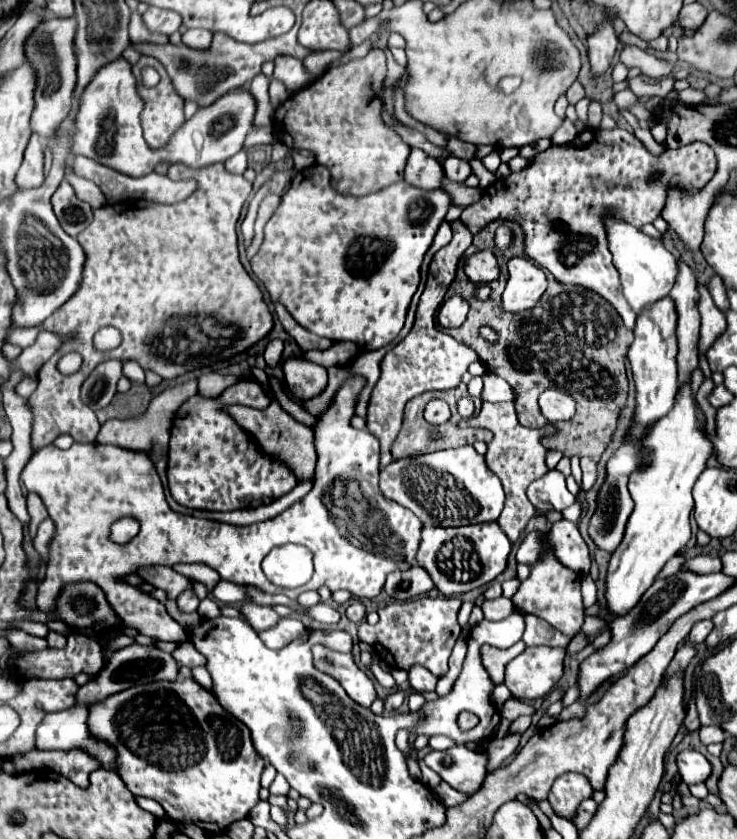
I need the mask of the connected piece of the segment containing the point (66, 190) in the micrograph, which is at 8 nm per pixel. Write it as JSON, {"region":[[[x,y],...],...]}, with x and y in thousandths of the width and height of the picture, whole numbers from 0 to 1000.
{"region":[[[90,213],[71,232],[71,247],[84,273],[98,282],[103,282],[109,275],[114,275],[122,268],[125,247],[100,232],[100,225]]]}

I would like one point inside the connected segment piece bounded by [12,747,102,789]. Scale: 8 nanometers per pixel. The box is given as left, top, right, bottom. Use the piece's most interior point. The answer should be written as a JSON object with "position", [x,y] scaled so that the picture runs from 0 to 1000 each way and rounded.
{"position":[103,909]}

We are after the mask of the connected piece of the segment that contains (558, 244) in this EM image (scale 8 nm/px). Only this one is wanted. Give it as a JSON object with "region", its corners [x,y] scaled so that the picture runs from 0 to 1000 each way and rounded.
{"region":[[[839,151],[830,156],[792,154],[773,170],[749,173],[746,178],[725,185],[719,194],[722,197],[711,199],[708,204],[692,206],[687,213],[673,213],[665,223],[659,223],[654,230],[657,235],[627,251],[624,263],[638,273],[638,278],[651,278],[665,263],[673,261],[703,263],[714,278],[714,299],[725,311],[730,311],[746,325],[752,325],[752,330],[760,337],[787,340],[817,352],[839,371],[847,387],[858,392],[863,385],[863,373],[855,368],[855,364],[849,364],[849,356],[841,349],[839,323],[830,316],[830,304],[825,299],[814,256],[817,251],[830,249],[839,251],[841,259],[847,259],[852,266],[860,266],[863,271],[885,266],[904,242],[904,223],[909,221],[909,213],[920,213],[920,206],[923,218],[928,223],[953,223],[966,213],[972,204],[972,185],[966,175],[958,170],[936,170],[931,175],[904,178],[901,182],[887,185],[874,175],[874,170],[860,159],[852,159],[849,154]]]}

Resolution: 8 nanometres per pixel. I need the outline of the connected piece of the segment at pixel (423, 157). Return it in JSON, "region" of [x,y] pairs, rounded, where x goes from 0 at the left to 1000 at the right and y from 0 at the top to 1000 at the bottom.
{"region":[[[559,178],[556,190],[551,194],[548,213],[562,223],[594,225],[600,218],[600,199],[589,187],[578,185],[573,178]]]}

